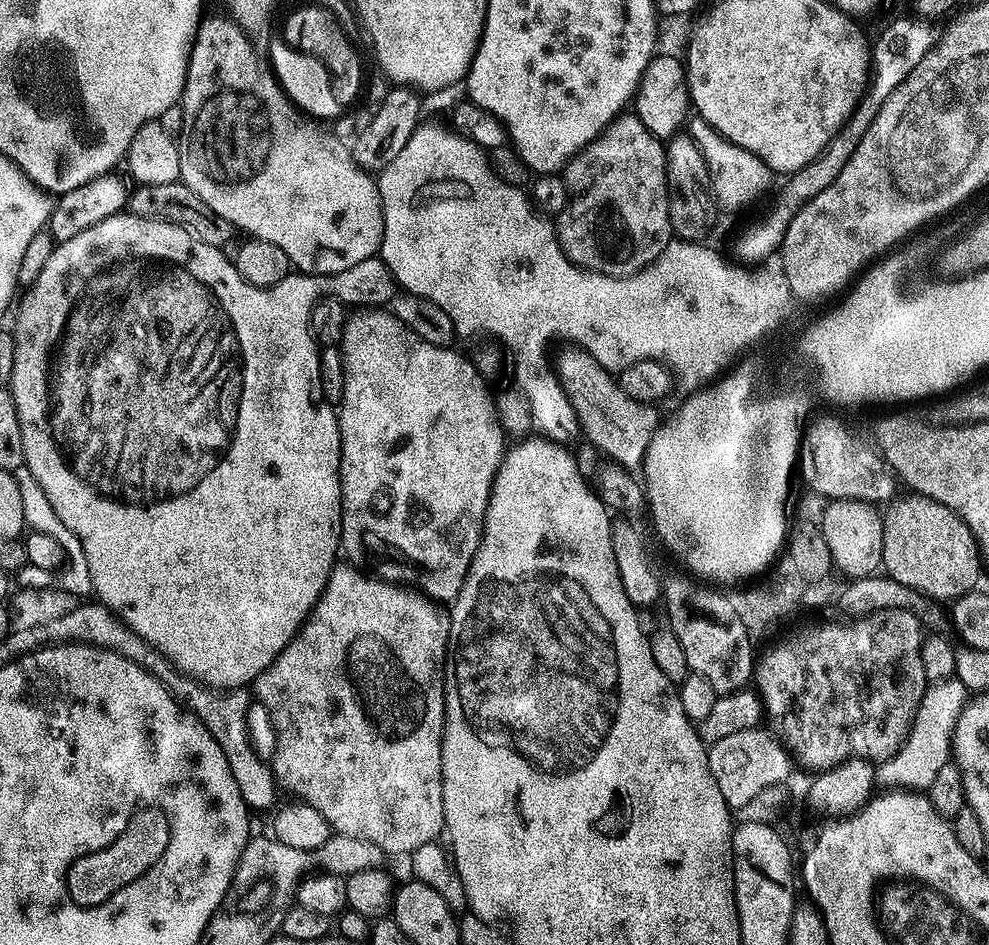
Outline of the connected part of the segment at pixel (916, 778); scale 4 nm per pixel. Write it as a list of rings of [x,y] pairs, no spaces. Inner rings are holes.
[[[955,678],[941,684],[929,683],[924,689],[924,697],[904,745],[888,760],[879,761],[877,781],[888,790],[926,790],[934,782],[938,770],[950,763],[952,735],[969,699],[970,693],[966,686]]]

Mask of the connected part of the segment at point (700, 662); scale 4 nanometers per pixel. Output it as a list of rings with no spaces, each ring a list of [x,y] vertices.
[[[686,572],[661,579],[662,604],[666,606],[668,616],[666,622],[681,643],[682,650],[685,651],[688,669],[693,675],[706,678],[719,696],[743,689],[753,677],[756,661],[754,662],[752,654],[753,639],[750,638],[746,627],[736,613],[729,595],[718,591],[720,590],[702,583]]]

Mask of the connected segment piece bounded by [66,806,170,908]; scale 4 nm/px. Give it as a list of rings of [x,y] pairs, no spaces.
[[[158,806],[137,809],[126,830],[102,850],[92,851],[75,860],[67,870],[68,897],[75,905],[93,908],[109,900],[112,895],[141,877],[156,864],[169,845],[169,818]]]

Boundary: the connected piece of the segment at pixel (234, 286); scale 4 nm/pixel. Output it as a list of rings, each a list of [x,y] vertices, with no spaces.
[[[131,214],[111,216],[70,238],[62,244],[56,244],[52,249],[50,258],[46,258],[46,266],[42,274],[19,297],[20,313],[16,316],[16,338],[14,374],[10,391],[14,398],[14,406],[18,410],[18,420],[22,426],[22,440],[24,450],[24,462],[38,478],[38,486],[46,490],[46,498],[50,498],[50,506],[54,506],[54,514],[62,518],[66,530],[77,536],[82,542],[82,550],[86,554],[86,577],[92,583],[96,591],[95,599],[105,604],[110,610],[114,610],[130,626],[136,634],[142,634],[150,646],[154,646],[180,672],[187,676],[194,676],[201,684],[207,684],[209,688],[227,690],[230,688],[243,688],[251,685],[261,674],[278,658],[279,654],[297,635],[308,621],[320,595],[324,593],[324,587],[328,585],[328,579],[332,569],[338,563],[338,553],[341,551],[340,531],[342,530],[342,486],[340,485],[340,418],[337,409],[329,404],[324,398],[322,390],[322,378],[320,377],[320,354],[318,341],[312,335],[312,299],[311,288],[297,288],[293,286],[294,280],[291,275],[282,278],[279,286],[259,288],[250,282],[246,282],[238,274],[235,263],[229,268],[208,268],[208,280],[200,280],[200,272],[196,272],[196,288],[192,288],[192,328],[188,328],[188,288],[184,288],[184,240],[190,239],[191,235],[186,230],[174,226],[165,220],[151,220],[150,218],[138,218]]]

